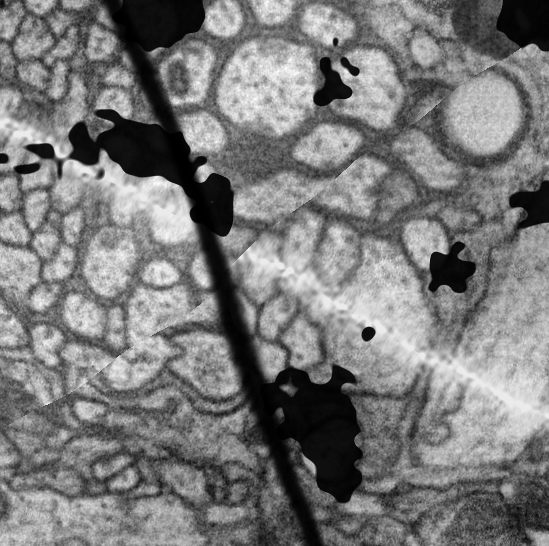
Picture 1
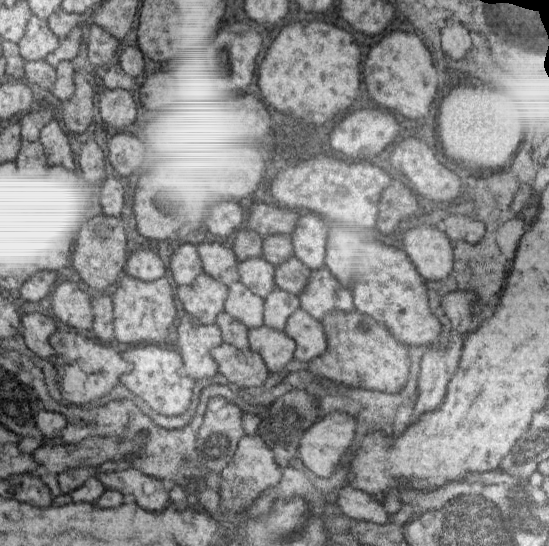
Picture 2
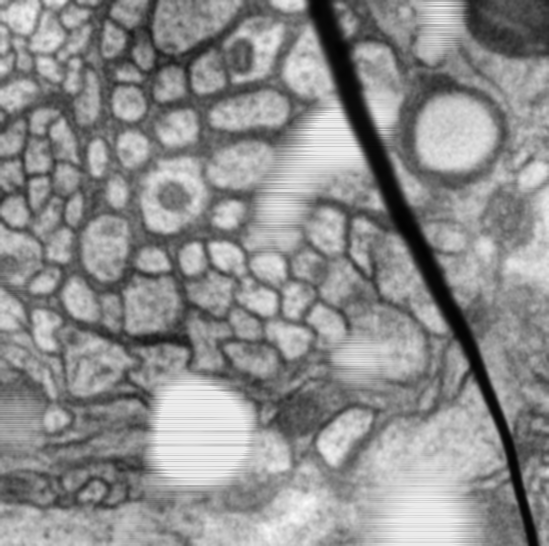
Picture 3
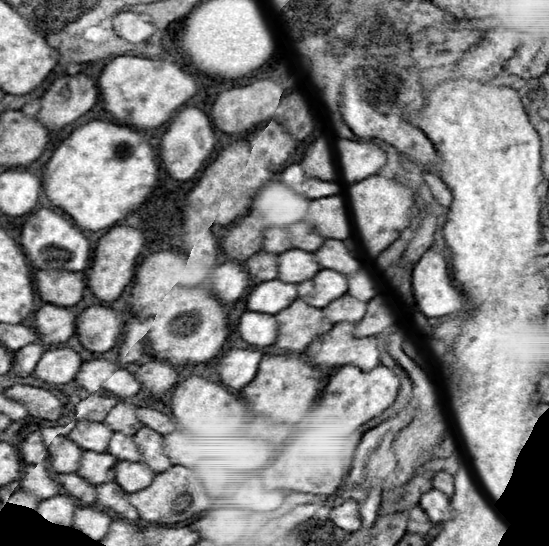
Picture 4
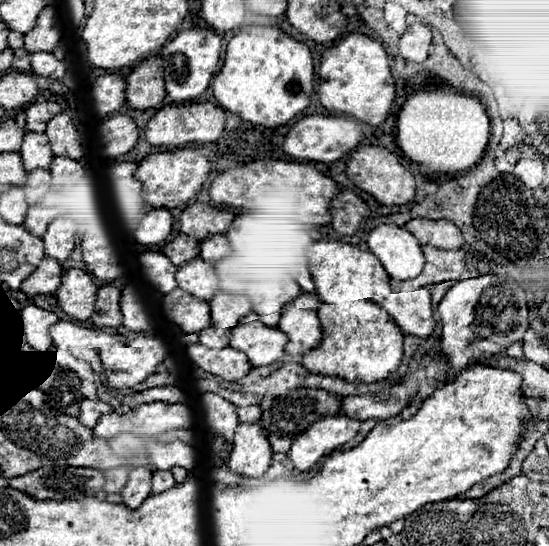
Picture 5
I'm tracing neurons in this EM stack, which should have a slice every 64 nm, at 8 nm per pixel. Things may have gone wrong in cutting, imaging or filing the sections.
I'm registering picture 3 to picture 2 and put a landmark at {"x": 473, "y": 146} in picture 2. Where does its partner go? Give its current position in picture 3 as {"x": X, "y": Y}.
{"x": 449, "y": 154}

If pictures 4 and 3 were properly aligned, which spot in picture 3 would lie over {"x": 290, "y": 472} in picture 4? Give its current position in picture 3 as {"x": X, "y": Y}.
{"x": 77, "y": 348}

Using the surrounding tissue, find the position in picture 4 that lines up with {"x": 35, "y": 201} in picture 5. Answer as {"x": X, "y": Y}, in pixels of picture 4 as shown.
{"x": 135, "y": 455}

